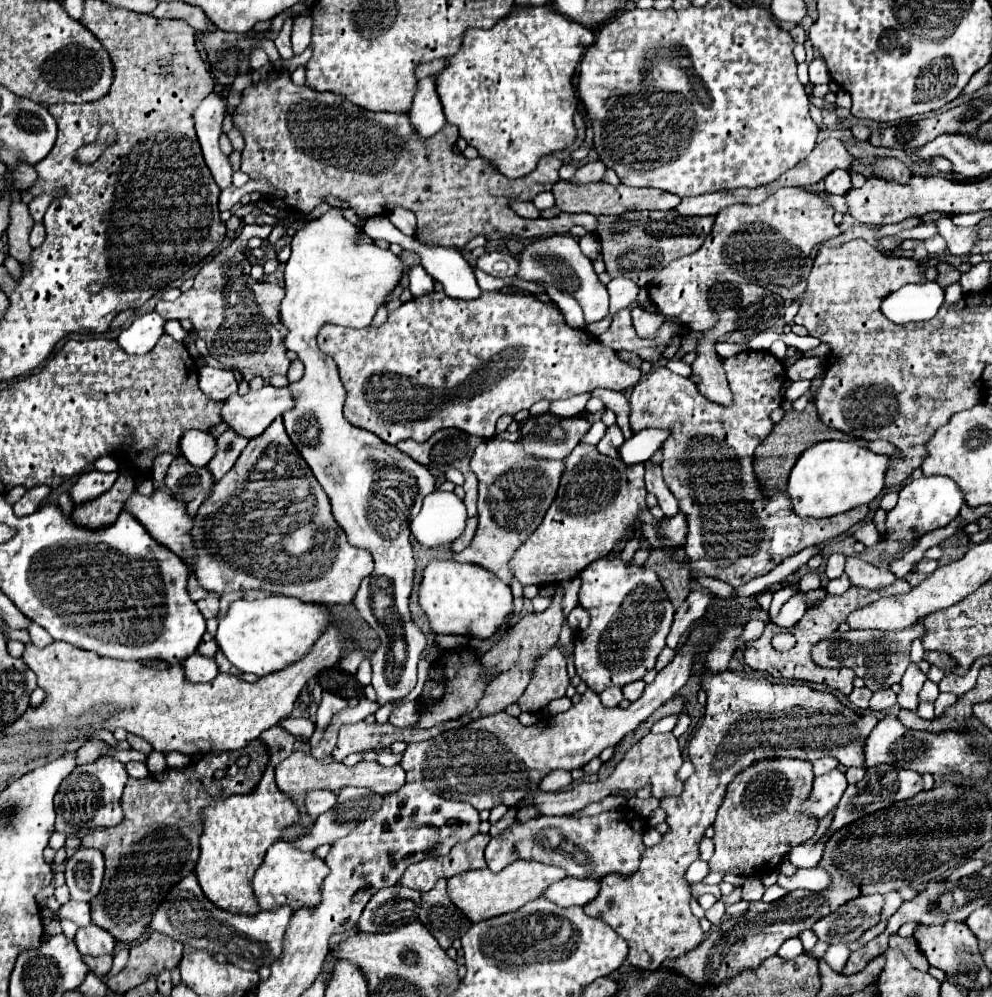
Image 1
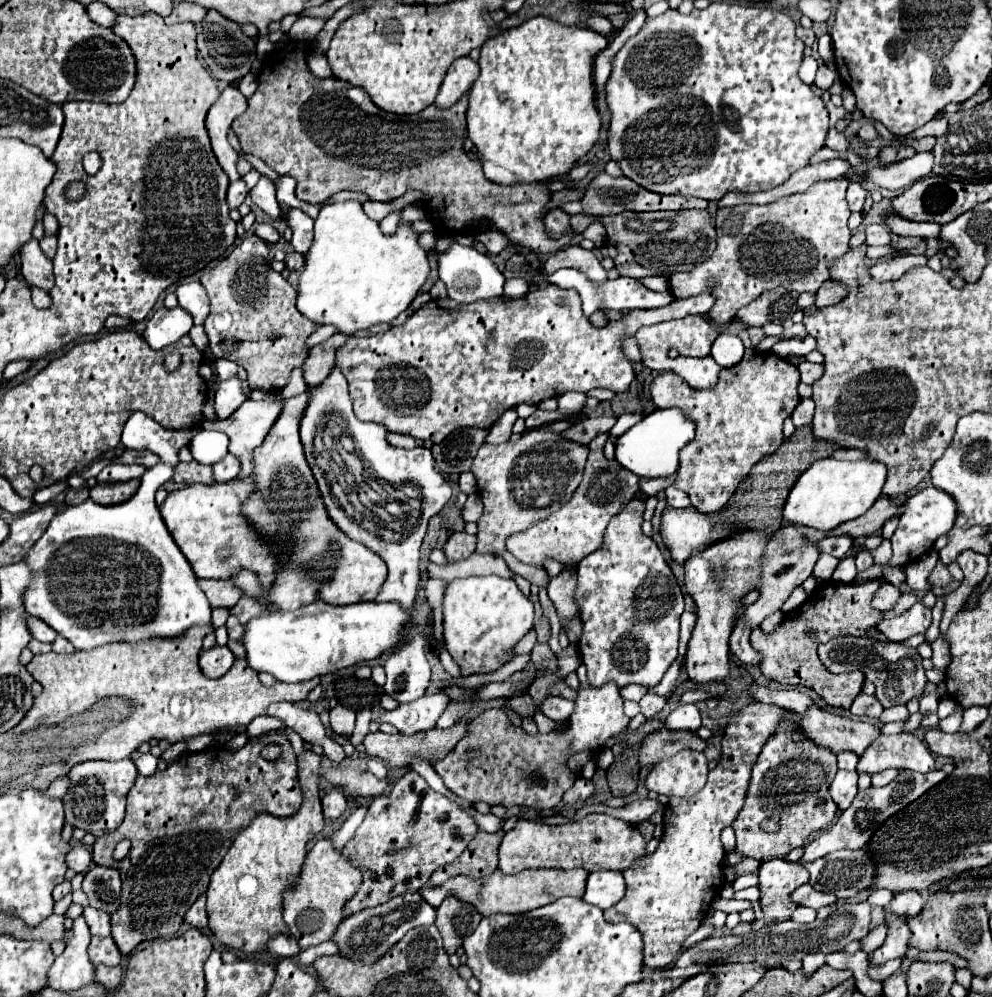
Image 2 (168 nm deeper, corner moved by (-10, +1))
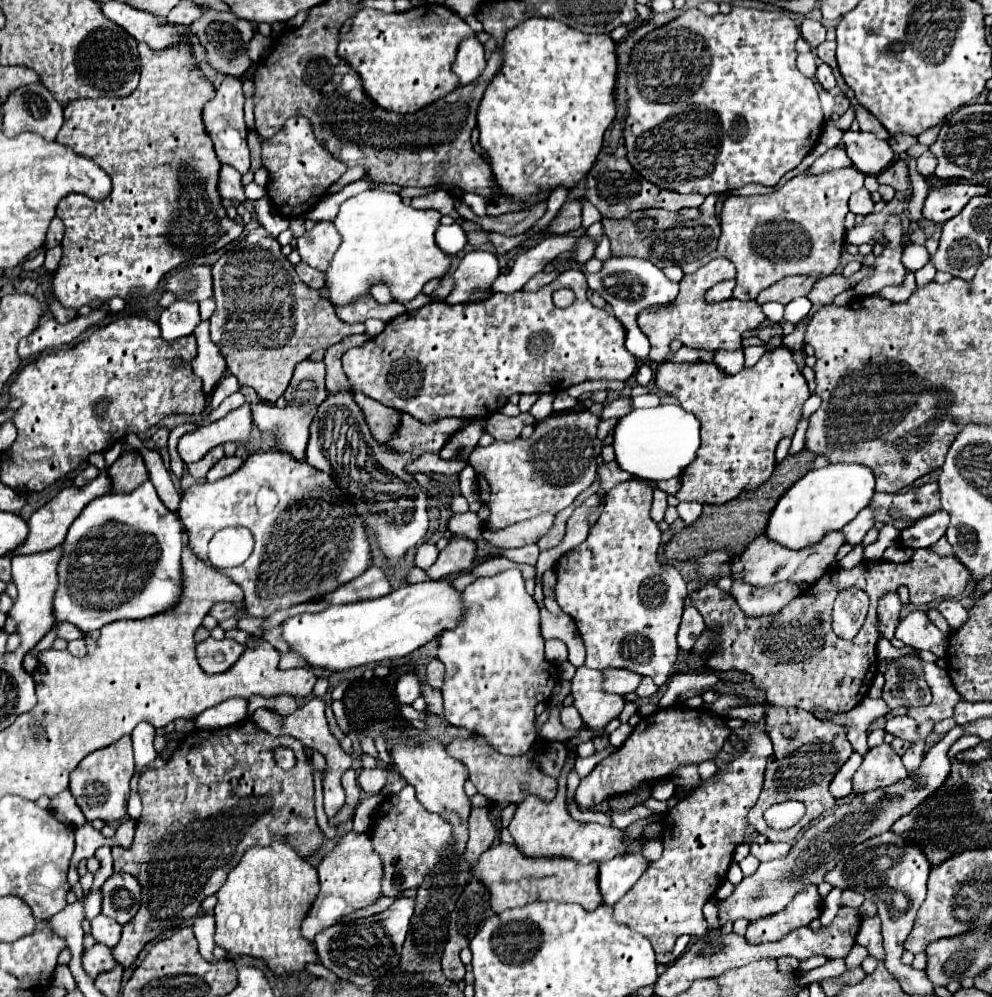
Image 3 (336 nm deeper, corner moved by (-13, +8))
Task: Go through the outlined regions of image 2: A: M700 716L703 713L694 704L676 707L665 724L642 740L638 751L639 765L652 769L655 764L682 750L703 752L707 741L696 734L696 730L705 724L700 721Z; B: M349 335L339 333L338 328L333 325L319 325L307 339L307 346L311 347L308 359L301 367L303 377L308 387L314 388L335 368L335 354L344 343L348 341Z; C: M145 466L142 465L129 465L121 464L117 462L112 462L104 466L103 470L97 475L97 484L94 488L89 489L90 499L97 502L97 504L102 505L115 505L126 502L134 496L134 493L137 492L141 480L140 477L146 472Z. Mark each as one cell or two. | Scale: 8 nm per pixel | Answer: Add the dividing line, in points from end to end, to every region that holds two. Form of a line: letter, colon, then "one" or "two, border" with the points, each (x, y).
A: two, border (663, 724), (671, 729), (687, 729), (695, 732)
B: two, border (338, 333), (334, 333), (311, 347)
C: two, border (138, 479), (132, 478), (118, 482), (97, 483)

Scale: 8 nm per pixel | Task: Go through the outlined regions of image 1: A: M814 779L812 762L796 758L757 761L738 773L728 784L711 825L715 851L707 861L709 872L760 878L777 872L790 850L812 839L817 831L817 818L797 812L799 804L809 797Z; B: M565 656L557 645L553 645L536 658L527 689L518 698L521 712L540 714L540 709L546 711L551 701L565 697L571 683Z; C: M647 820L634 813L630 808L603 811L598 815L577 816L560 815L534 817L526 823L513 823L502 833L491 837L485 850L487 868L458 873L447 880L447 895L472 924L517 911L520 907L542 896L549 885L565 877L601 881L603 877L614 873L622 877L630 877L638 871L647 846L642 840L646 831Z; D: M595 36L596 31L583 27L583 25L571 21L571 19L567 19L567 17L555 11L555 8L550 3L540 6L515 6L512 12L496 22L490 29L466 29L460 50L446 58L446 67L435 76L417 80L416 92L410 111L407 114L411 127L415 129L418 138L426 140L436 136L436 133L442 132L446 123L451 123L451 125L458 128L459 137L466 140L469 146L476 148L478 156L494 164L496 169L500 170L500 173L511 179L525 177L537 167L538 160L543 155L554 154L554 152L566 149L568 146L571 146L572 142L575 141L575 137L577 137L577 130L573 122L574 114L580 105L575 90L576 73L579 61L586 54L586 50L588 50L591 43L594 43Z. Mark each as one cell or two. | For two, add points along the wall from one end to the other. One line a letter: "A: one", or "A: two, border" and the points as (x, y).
A: one
B: one
C: two, border (487, 869), (497, 872), (514, 860), (523, 859), (558, 866), (566, 876)
D: two, border (435, 76), (435, 91), (447, 122)

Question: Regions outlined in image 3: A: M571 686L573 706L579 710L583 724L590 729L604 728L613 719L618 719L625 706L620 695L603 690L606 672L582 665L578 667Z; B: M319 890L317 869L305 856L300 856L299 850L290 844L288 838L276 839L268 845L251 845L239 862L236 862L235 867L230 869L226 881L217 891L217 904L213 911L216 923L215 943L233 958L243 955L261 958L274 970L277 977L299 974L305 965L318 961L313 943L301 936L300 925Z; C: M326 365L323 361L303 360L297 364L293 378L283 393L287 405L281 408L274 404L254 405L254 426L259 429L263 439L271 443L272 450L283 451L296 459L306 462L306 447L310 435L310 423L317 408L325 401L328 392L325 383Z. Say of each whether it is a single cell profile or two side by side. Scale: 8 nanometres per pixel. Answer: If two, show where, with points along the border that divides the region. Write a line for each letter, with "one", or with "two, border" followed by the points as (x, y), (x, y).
A: one
B: one
C: one

